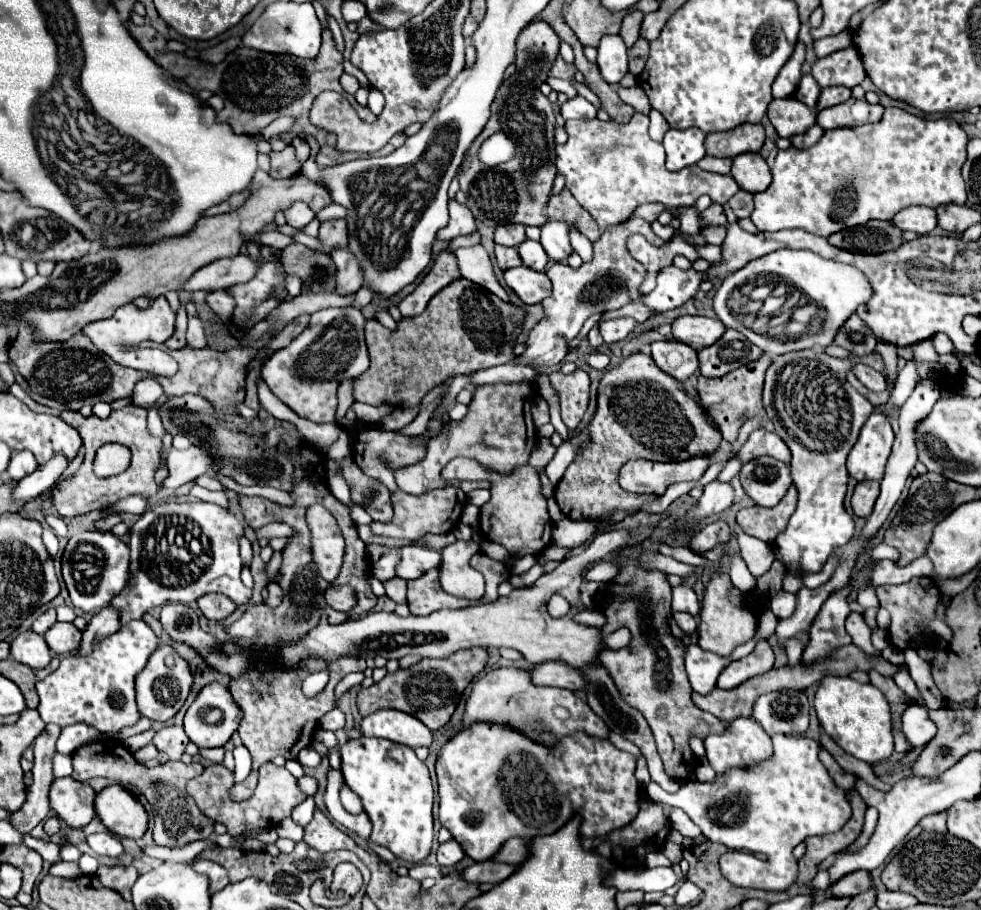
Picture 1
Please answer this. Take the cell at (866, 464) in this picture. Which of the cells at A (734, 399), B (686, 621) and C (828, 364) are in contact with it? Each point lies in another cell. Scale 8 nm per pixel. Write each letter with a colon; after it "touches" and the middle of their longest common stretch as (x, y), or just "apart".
A: apart
B: apart
C: touches (854, 443)

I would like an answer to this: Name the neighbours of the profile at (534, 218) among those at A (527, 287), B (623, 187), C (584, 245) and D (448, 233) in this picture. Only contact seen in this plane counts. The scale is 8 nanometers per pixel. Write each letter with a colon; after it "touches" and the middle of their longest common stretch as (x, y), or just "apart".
A: apart
B: touches (555, 158)
C: apart
D: touches (470, 211)

